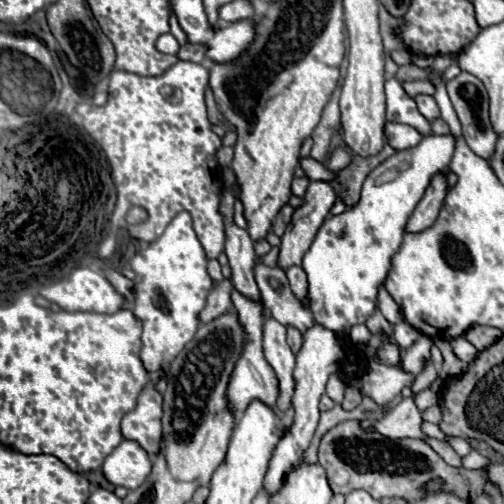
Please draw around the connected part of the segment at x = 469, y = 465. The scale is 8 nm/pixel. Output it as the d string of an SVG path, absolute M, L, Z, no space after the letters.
M477 451L462 458L463 467L470 470L487 468L491 463L489 458L482 456Z

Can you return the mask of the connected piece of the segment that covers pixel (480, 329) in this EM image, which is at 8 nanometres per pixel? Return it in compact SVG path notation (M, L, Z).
M472 326L466 332L466 340L472 342L478 350L492 346L496 340L500 340L500 336L502 336L502 330L492 328L492 326Z

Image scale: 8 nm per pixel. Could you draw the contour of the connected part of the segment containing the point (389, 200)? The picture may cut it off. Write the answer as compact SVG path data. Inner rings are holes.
M452 134L424 136L418 146L396 152L368 174L360 202L354 208L324 220L302 262L308 274L308 298L316 322L344 336L350 326L362 324L374 312L378 286L386 280L390 258L402 242L406 220L422 200L432 178L448 168L454 150L456 138Z

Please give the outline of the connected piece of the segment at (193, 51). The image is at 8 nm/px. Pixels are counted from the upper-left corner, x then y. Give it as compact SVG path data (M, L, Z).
M184 44L184 46L180 46L178 58L180 58L180 60L186 60L186 62L198 62L198 64L206 62L206 60L204 60L204 48L194 46L194 44Z

